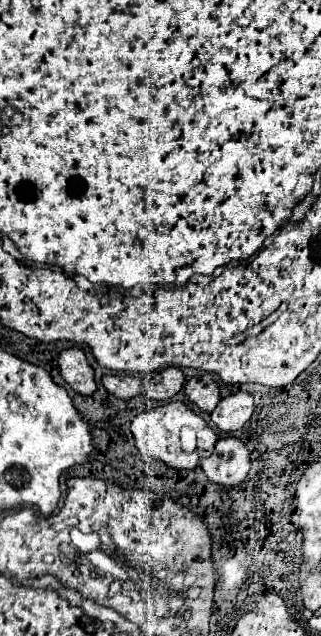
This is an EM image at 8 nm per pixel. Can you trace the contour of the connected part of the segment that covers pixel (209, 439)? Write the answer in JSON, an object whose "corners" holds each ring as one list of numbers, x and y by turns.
{"corners":[[170,402,138,414,132,420,130,430,134,436,134,444,142,456,156,458,176,470,194,470,200,458,210,456,218,440,216,432,208,428,206,422,196,412,192,412,184,402]]}

